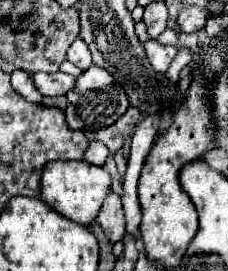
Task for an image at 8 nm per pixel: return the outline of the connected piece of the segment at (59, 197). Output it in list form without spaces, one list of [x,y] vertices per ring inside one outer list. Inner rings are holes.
[[[52,161],[46,165],[42,173],[42,201],[46,201],[54,211],[64,215],[66,219],[78,221],[82,225],[90,225],[110,193],[110,175],[96,165],[86,161]]]

